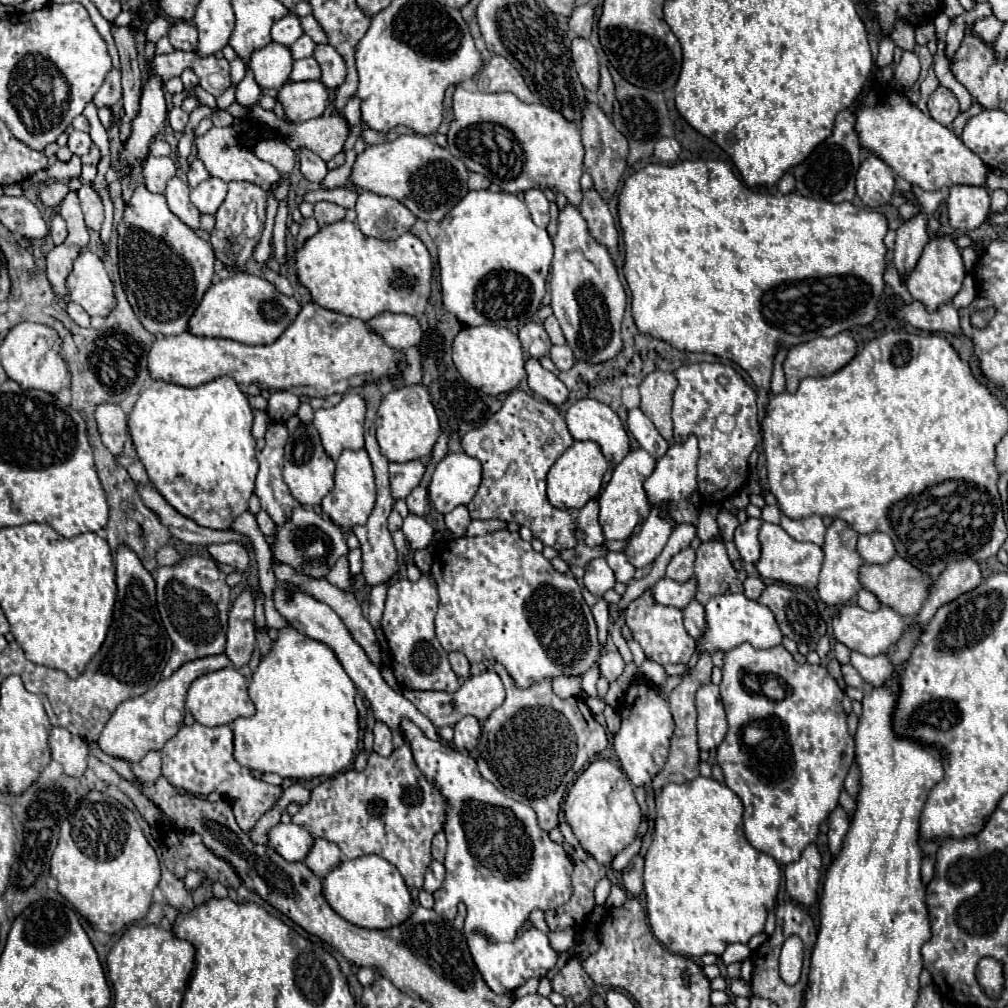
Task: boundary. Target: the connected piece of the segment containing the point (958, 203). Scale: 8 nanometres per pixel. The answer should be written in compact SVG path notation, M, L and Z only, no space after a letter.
M952 185L948 191L948 219L954 229L976 229L990 213L986 187Z

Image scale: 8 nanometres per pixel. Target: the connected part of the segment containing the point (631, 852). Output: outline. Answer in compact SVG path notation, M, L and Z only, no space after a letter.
M636 839L632 845L628 845L622 853L618 853L616 855L616 859L614 859L614 863L612 863L612 869L626 869L628 867L628 863L630 863L630 859L640 851L640 839Z

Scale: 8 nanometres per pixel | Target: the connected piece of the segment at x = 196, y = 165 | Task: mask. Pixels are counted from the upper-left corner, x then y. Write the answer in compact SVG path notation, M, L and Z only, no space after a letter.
M194 161L188 169L188 185L194 189L198 183L202 183L202 179L208 179L210 173L206 171L206 167L202 167L202 161Z

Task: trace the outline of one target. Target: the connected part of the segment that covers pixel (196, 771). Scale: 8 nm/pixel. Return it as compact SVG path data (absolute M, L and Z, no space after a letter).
M194 723L192 727L182 725L180 731L166 741L162 747L162 775L176 787L184 789L196 797L208 797L212 791L218 791L222 797L234 799L234 817L242 831L250 831L254 823L274 805L274 799L280 795L280 787L258 781L250 775L250 769L236 763L232 755L232 729L228 725L222 727L206 727Z

